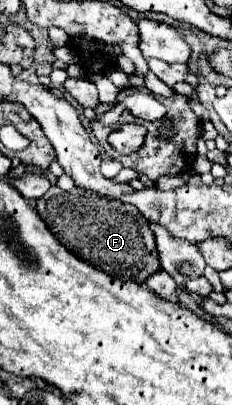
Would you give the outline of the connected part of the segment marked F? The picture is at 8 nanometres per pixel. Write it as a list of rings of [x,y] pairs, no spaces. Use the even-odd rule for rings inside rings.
[[[51,186],[39,200],[37,212],[55,234],[55,238],[69,248],[77,258],[91,264],[93,268],[121,280],[133,280],[143,284],[151,274],[161,270],[157,260],[157,246],[147,218],[131,204],[117,202],[97,192],[77,188],[77,192],[63,192]],[[77,214],[77,220],[65,220]]]

